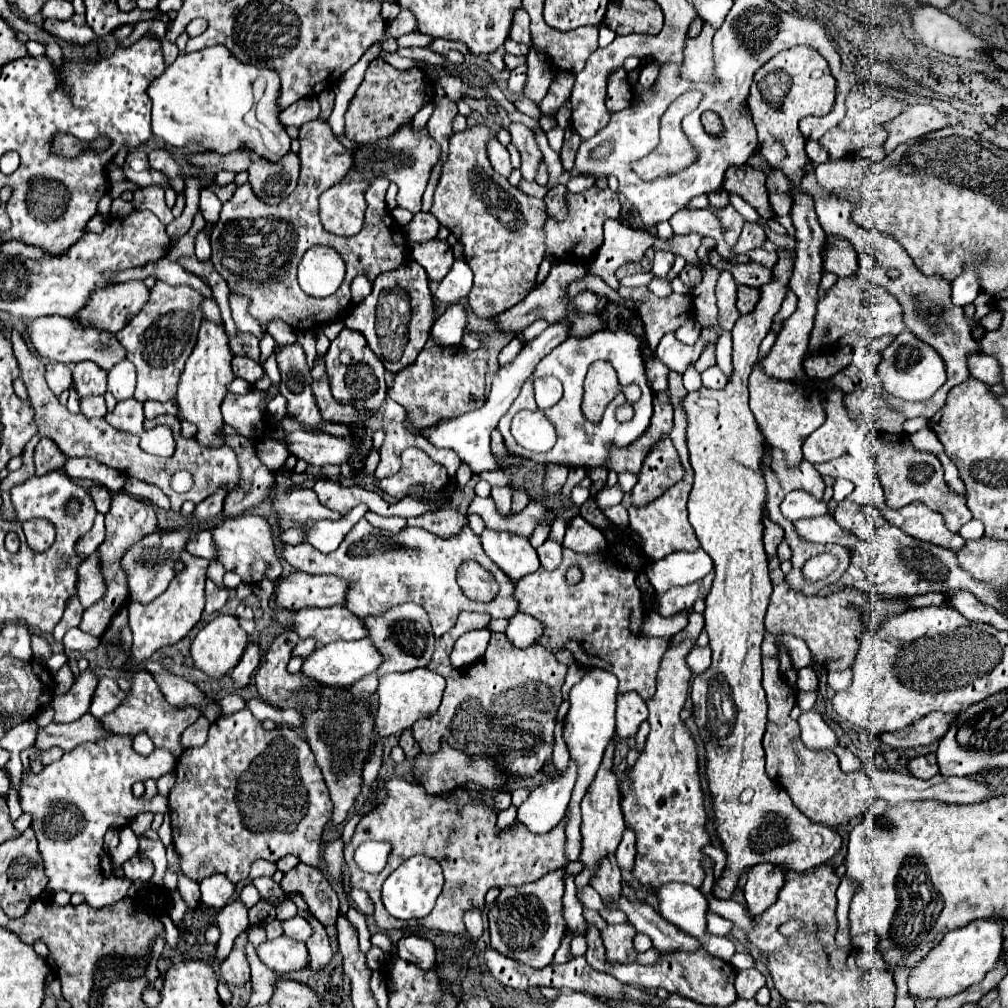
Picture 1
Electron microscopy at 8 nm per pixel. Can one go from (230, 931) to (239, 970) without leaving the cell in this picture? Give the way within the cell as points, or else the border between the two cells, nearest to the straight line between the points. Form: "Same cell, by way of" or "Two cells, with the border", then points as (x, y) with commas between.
Two cells, with the border (220, 964), (228, 958), (236, 937), (239, 937), (247, 928), (251, 927)

